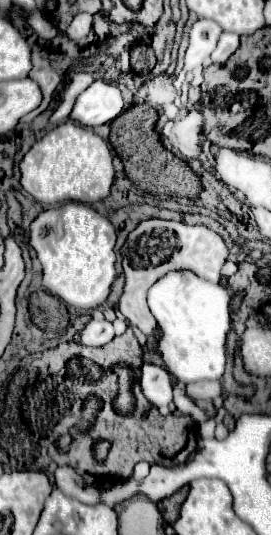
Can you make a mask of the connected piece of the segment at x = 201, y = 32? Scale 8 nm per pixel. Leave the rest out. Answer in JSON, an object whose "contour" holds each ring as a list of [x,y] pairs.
{"contour":[[[199,18],[189,32],[189,48],[185,54],[187,66],[201,66],[209,60],[209,54],[215,50],[217,40],[221,36],[221,28],[213,20]]]}

